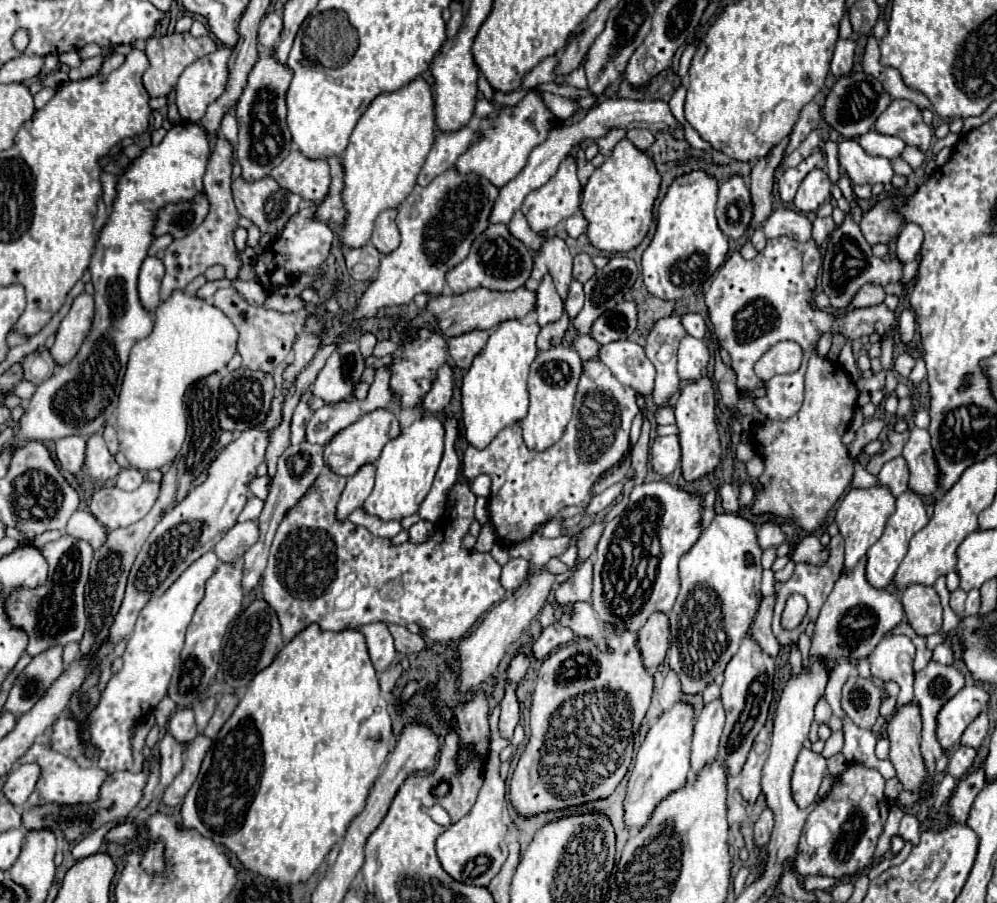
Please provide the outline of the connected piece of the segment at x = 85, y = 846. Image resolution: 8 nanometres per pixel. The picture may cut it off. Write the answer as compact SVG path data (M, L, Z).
M104 825L104 827L100 827L98 831L94 831L92 835L84 837L80 843L76 843L76 847L74 847L74 857L80 859L80 857L94 855L94 853L100 849L100 845L102 845L106 833L108 833L112 827L114 827L114 825Z

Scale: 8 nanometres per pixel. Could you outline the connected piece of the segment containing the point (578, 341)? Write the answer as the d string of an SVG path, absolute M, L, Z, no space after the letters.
M576 335L576 339L574 339L574 349L578 351L578 355L580 355L582 361L588 361L590 357L596 357L600 345L598 345L590 335Z

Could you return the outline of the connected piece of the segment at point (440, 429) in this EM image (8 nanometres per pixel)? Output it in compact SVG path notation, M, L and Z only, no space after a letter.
M424 415L410 427L402 429L402 435L388 441L376 461L376 485L364 501L364 511L376 515L382 521L402 521L418 513L420 503L428 495L438 465L444 453L444 425L436 415Z

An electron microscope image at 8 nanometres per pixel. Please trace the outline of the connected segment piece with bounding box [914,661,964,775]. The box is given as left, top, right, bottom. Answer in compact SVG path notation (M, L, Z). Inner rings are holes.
M932 661L932 663L928 663L928 667L924 671L916 673L914 701L922 715L922 755L924 755L930 775L934 775L934 761L944 753L944 749L940 747L938 737L936 737L936 713L940 713L940 709L944 707L944 701L952 699L962 687L964 687L964 675L954 665L936 665Z

